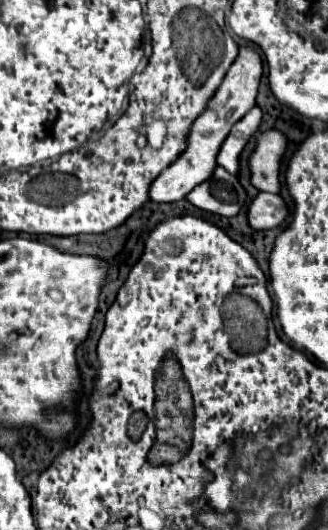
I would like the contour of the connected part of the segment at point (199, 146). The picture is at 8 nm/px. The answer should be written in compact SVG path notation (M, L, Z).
M241 45L237 59L233 61L227 75L223 77L223 83L217 87L217 91L209 99L205 111L193 121L187 141L185 141L185 151L179 153L179 157L171 165L167 165L159 173L159 177L151 183L151 187L149 187L151 201L155 201L155 203L181 201L195 185L199 185L199 183L207 181L207 177L211 177L211 173L215 169L215 157L217 157L223 137L227 137L231 125L235 121L239 121L239 117L243 117L247 113L247 109L255 107L255 97L257 97L261 75L263 75L263 65L261 65L259 53L253 47Z

